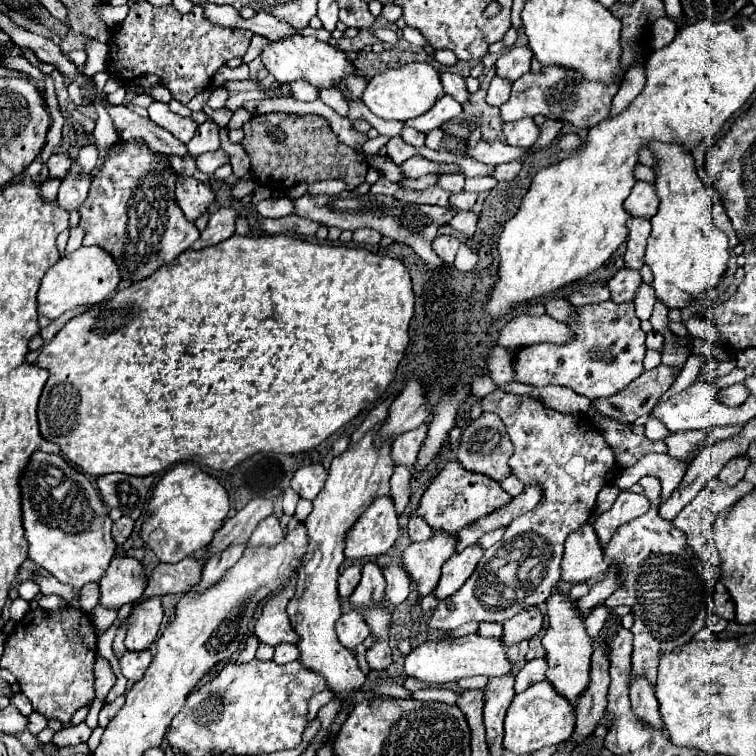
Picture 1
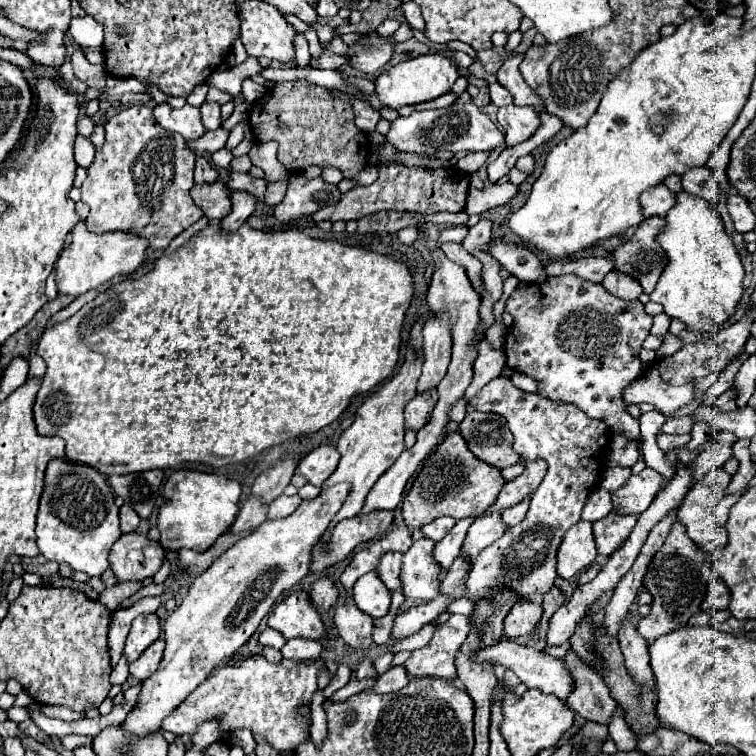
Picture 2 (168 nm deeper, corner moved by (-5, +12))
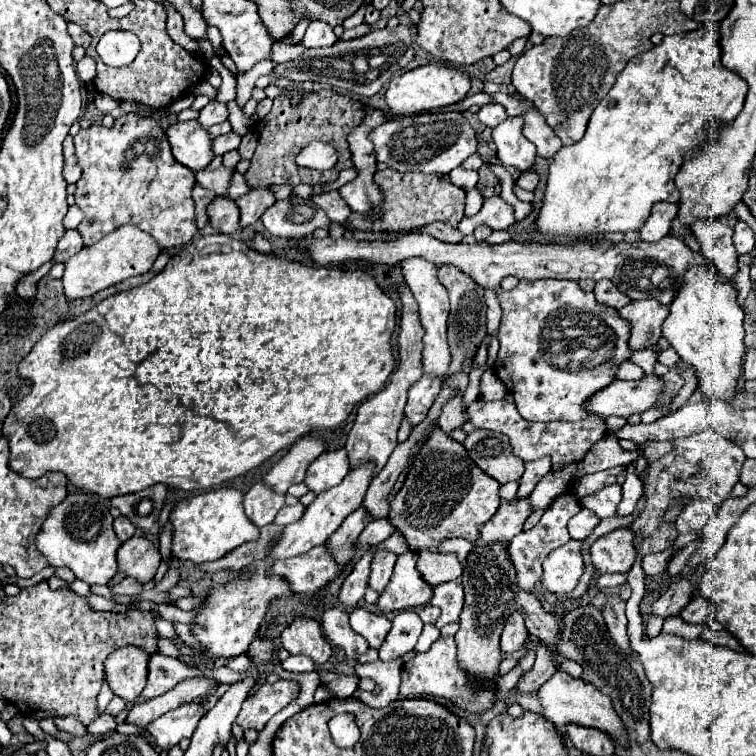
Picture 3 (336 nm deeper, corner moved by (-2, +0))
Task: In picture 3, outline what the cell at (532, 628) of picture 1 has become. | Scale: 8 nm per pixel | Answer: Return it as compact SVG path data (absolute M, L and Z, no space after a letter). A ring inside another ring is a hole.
M513 612L501 632L501 650L503 652L517 652L527 642L527 638L529 638L529 632L523 624L523 616L519 612Z

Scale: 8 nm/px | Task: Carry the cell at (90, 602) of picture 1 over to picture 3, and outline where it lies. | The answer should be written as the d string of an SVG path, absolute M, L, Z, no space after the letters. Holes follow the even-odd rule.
M121 580L119 584L115 584L113 588L111 588L111 592L113 594L125 594L125 596L137 596L137 594L141 594L143 592L143 586L141 584L135 584L135 580Z

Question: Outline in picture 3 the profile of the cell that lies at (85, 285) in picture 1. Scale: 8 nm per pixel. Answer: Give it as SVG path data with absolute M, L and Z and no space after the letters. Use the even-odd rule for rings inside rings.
M125 224L119 230L101 238L99 242L81 248L79 254L71 256L71 260L65 264L65 274L61 278L63 286L65 286L65 296L71 300L87 298L99 290L105 290L117 282L125 280L125 278L145 274L147 270L151 270L159 252L161 252L161 248L159 248L159 244L155 244L155 238L151 234Z

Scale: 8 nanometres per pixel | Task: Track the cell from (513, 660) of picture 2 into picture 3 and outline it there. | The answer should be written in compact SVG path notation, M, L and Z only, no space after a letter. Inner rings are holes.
M555 672L551 676L551 680L547 680L541 688L539 688L539 700L543 706L543 716L547 720L551 720L555 726L565 726L565 724L579 724L579 726L587 726L587 728L595 728L605 732L607 736L611 736L611 740L619 746L629 746L629 738L627 732L621 724L621 718L617 716L617 712L613 710L611 698L607 698L603 692L599 692L595 686L577 680L573 676L569 676L567 672Z

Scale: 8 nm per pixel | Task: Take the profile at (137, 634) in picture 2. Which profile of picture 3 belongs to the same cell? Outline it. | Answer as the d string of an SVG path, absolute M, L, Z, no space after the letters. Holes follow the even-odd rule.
M125 646L115 650L103 664L105 680L113 694L129 704L137 702L147 684L147 664L149 654L139 648Z

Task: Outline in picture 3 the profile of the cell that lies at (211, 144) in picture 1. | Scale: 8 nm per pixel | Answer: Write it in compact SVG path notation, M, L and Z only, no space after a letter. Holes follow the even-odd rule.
M209 102L201 114L199 114L199 124L203 128L209 128L213 124L219 124L219 122L225 122L229 116L229 110L227 110L227 104L221 104L221 102Z

